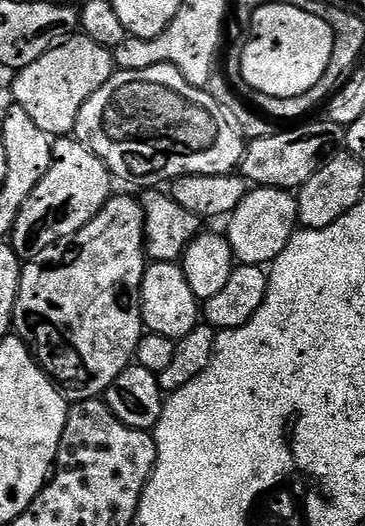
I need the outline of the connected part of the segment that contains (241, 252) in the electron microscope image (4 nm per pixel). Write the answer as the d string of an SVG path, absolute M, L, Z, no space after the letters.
M255 187L248 190L247 195L237 205L235 212L229 216L231 223L225 228L227 242L231 245L231 253L236 260L243 265L270 265L275 262L275 258L283 252L285 245L294 237L299 222L299 201L292 192L273 189L272 187Z

